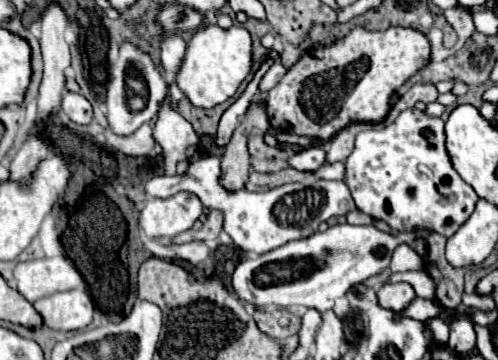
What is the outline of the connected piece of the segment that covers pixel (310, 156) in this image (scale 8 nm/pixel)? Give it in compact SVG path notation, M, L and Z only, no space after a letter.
M321 146L303 148L301 152L297 152L289 158L289 166L293 166L295 170L301 170L301 172L313 172L313 170L321 168L323 162L325 162L325 152Z

